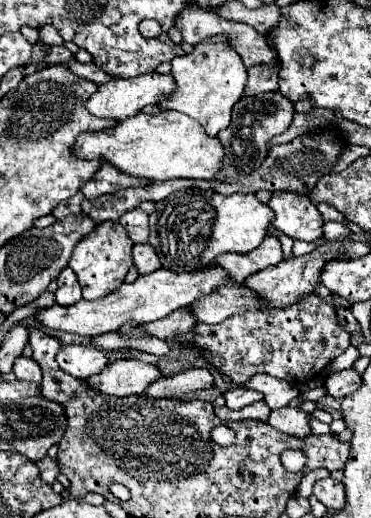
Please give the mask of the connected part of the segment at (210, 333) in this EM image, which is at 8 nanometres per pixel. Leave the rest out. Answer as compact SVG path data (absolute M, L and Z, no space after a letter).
M317 294L303 296L285 308L265 308L229 316L221 324L197 322L193 332L167 338L171 348L195 350L205 354L203 360L217 372L229 376L237 384L245 384L251 376L265 372L291 384L305 384L311 372L319 374L333 358L349 346L349 334L339 326L335 310Z

